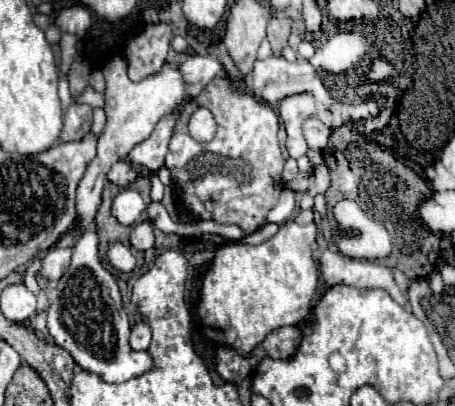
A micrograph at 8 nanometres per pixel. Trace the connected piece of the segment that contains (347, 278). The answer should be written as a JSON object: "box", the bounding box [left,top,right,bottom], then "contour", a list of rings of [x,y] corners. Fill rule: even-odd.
{"box":[319,250,407,306],"contour":[[[325,250],[319,264],[321,264],[321,274],[329,286],[347,284],[353,288],[381,288],[389,292],[389,296],[397,304],[401,306],[407,304],[407,296],[397,288],[387,266],[369,260],[349,258],[335,250]]]}

